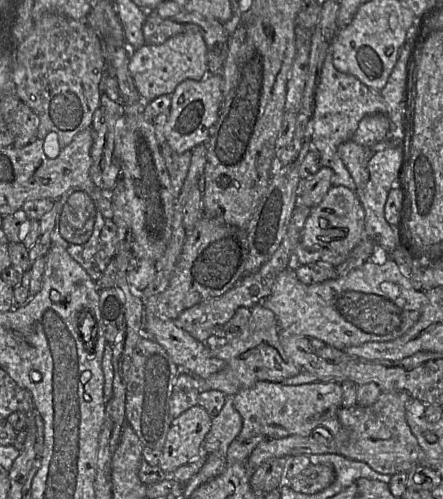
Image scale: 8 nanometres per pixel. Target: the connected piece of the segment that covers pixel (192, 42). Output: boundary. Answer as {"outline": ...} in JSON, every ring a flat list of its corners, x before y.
{"outline":[[199,33,177,34,157,45,144,44,132,51,128,70,141,100,148,103,162,95,169,95,185,80,201,81,207,73,207,46]]}

